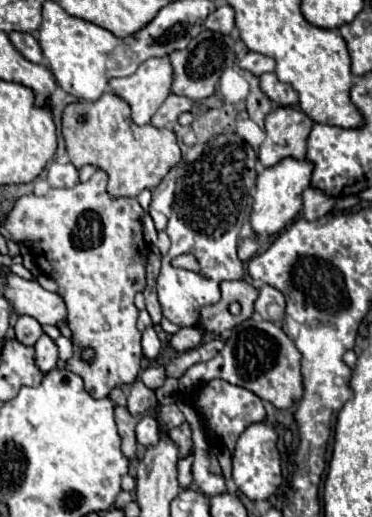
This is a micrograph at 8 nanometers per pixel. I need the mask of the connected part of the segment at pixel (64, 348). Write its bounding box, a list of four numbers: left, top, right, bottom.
[55,336,73,360]

